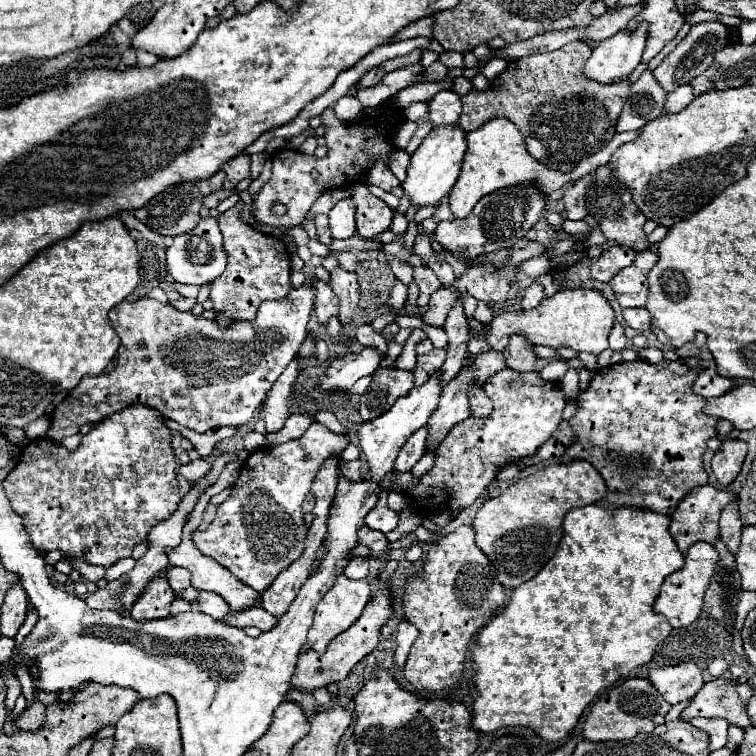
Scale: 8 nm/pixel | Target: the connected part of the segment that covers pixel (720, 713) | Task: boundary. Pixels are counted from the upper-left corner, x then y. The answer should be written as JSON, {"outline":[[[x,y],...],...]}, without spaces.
{"outline":[[[715,678],[705,682],[699,694],[691,700],[689,708],[681,714],[683,720],[697,718],[697,716],[711,716],[711,718],[725,718],[729,724],[747,726],[747,700],[751,698],[753,688],[749,684],[733,682],[727,678]]]}

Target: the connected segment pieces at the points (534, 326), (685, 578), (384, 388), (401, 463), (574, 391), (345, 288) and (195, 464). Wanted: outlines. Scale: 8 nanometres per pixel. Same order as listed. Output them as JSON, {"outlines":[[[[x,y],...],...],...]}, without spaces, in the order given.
{"outlines":[[[[583,288],[559,290],[553,296],[545,298],[533,310],[497,314],[491,324],[481,324],[473,318],[469,320],[469,326],[475,332],[481,332],[483,340],[487,340],[495,352],[501,353],[504,352],[509,344],[509,338],[513,334],[521,334],[521,336],[529,338],[531,344],[541,344],[541,346],[549,346],[549,348],[567,346],[577,352],[599,354],[605,348],[609,348],[607,336],[609,336],[609,330],[613,328],[613,324],[615,324],[615,312],[613,312],[611,304],[607,302],[607,298],[597,290],[583,290]]],[[[697,542],[689,548],[687,556],[685,556],[685,566],[683,570],[677,570],[673,572],[671,576],[665,578],[663,586],[661,586],[661,592],[653,604],[653,610],[657,614],[663,614],[669,624],[673,628],[685,628],[689,626],[693,620],[697,620],[697,616],[701,614],[701,608],[703,608],[703,596],[705,596],[705,590],[709,586],[709,578],[713,576],[713,570],[715,570],[715,564],[717,564],[717,550],[707,544],[707,542]]],[[[379,368],[369,384],[367,392],[357,400],[357,412],[363,422],[369,422],[381,414],[385,414],[397,398],[409,394],[413,388],[413,374],[405,370]]],[[[425,428],[417,430],[417,434],[413,434],[405,442],[405,446],[401,448],[401,452],[395,460],[395,470],[397,472],[409,472],[419,462],[423,452],[425,452]]],[[[569,368],[565,372],[565,376],[561,378],[561,390],[565,392],[565,396],[569,400],[575,400],[577,394],[579,394],[579,376],[577,376],[577,370],[575,368]]],[[[339,264],[329,272],[329,284],[333,288],[333,292],[339,296],[341,300],[341,308],[339,308],[339,320],[341,324],[349,324],[357,302],[359,302],[359,282],[357,282],[357,274],[355,272],[347,272],[345,268],[341,268]]],[[[199,458],[199,460],[191,460],[191,462],[183,464],[183,466],[181,466],[181,474],[183,474],[187,480],[199,480],[201,476],[205,476],[205,474],[209,472],[209,468],[211,468],[211,464],[205,462],[203,458]]]]}

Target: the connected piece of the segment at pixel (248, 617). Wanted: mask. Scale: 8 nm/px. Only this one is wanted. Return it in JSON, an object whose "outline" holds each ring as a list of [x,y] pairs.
{"outline":[[[253,606],[241,614],[237,612],[231,612],[229,618],[225,618],[225,624],[231,624],[231,626],[237,626],[237,628],[247,628],[247,626],[255,626],[259,628],[261,632],[269,632],[277,626],[277,618],[271,616],[269,612],[265,612],[261,606]]]}

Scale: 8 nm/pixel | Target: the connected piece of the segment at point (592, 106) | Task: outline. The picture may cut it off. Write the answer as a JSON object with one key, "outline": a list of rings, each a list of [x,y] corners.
{"outline":[[[577,40],[577,42],[565,44],[563,48],[559,48],[555,52],[529,54],[525,58],[519,58],[517,62],[509,62],[505,72],[501,76],[497,76],[499,82],[495,82],[493,86],[489,86],[483,92],[473,90],[473,92],[461,96],[463,110],[461,110],[457,124],[465,132],[471,132],[471,130],[481,128],[485,122],[489,122],[493,118],[507,118],[519,128],[519,132],[523,134],[523,138],[527,142],[527,150],[535,160],[539,160],[547,168],[571,172],[583,158],[599,152],[613,138],[617,118],[619,118],[625,98],[629,96],[629,90],[631,90],[631,86],[625,80],[609,84],[609,86],[601,86],[599,82],[589,82],[583,76],[583,64],[589,58],[589,54],[591,54],[591,48]]]}

